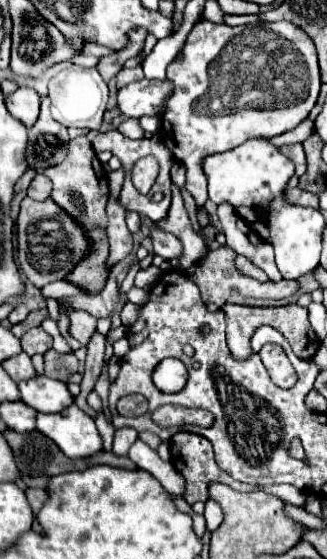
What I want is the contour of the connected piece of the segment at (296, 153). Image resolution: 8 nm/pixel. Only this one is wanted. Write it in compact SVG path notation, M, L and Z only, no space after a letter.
M293 144L293 146L283 146L283 148L281 148L281 152L283 152L285 156L289 156L289 158L291 158L293 162L295 162L295 166L297 166L295 174L297 174L297 176L303 176L305 168L307 168L303 146L301 146L301 144Z

